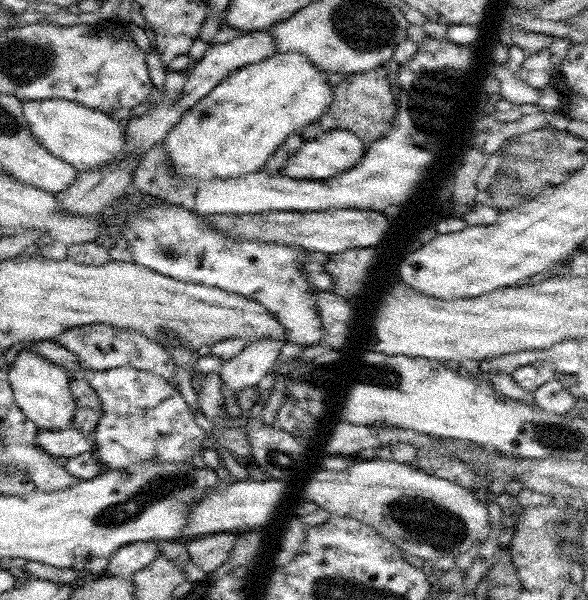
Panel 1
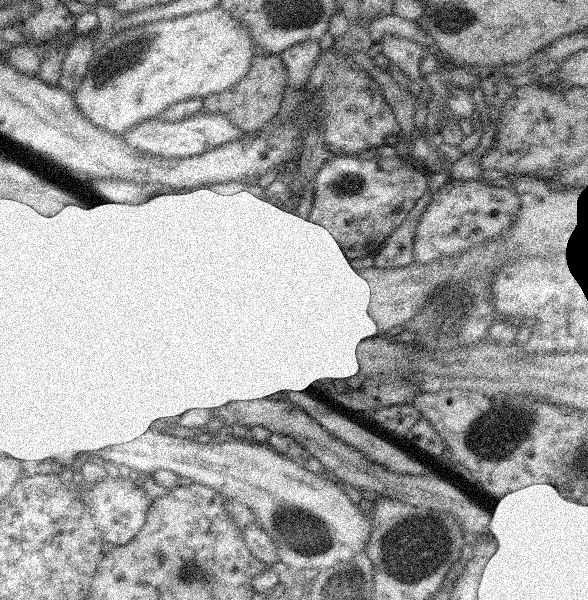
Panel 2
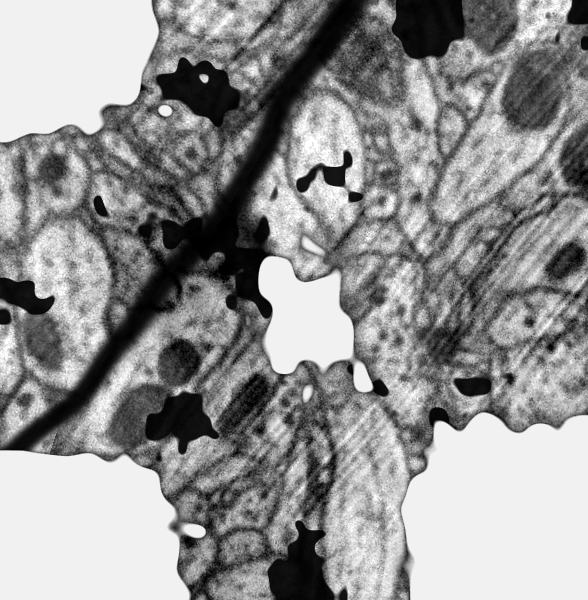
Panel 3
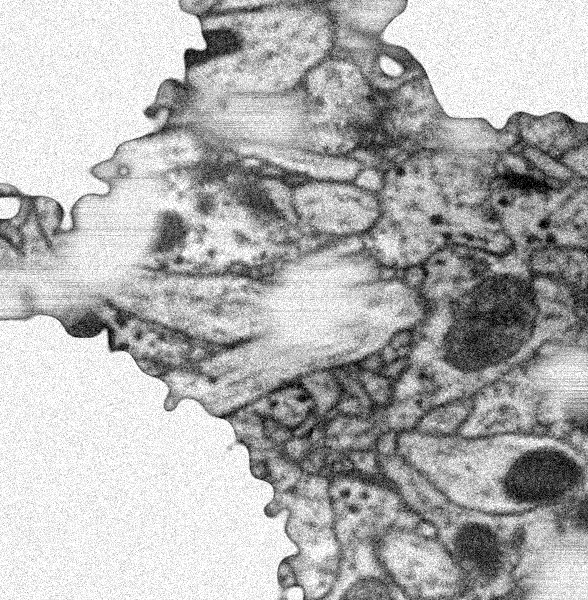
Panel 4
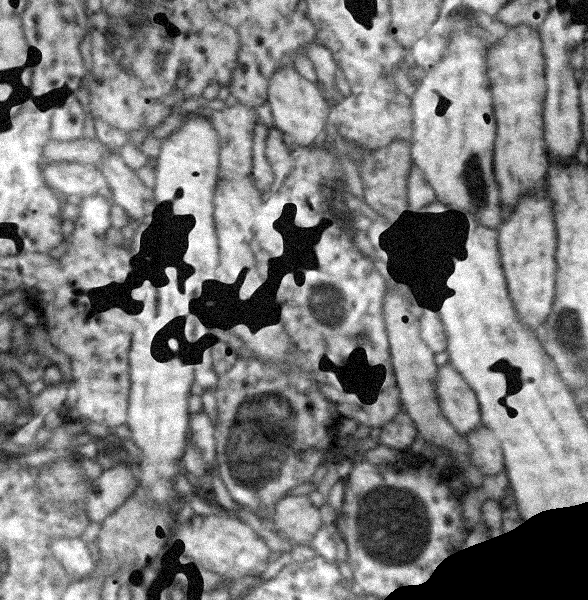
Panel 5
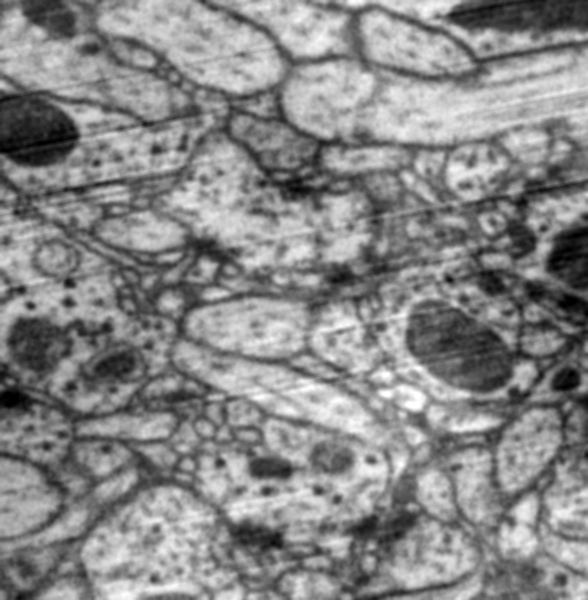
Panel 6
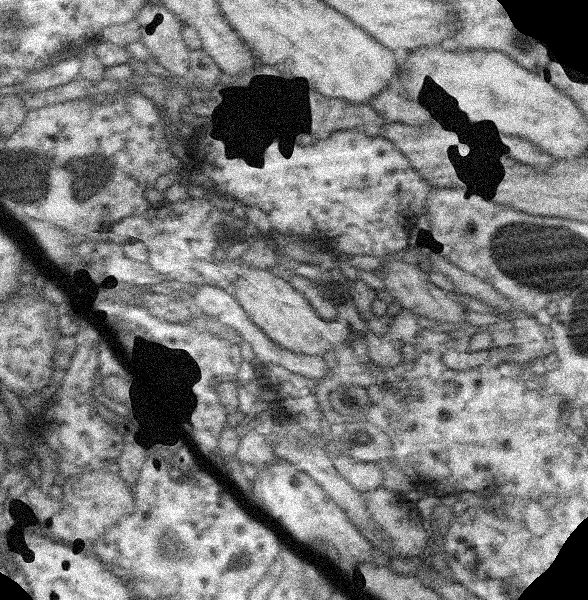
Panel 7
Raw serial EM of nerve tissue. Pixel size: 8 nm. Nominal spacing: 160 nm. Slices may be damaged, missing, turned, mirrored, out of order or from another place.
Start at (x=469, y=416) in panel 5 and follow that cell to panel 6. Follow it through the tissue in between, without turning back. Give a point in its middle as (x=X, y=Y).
(x=474, y=172)

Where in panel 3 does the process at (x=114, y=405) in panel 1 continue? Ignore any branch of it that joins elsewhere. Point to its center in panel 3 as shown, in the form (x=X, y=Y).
(x=253, y=510)

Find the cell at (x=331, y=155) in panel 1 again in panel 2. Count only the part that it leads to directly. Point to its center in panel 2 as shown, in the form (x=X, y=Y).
(x=192, y=137)

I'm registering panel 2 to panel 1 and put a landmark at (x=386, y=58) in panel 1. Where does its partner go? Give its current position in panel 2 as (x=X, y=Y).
(x=290, y=47)

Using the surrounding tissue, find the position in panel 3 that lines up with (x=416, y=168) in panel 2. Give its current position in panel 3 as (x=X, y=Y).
(x=247, y=121)

